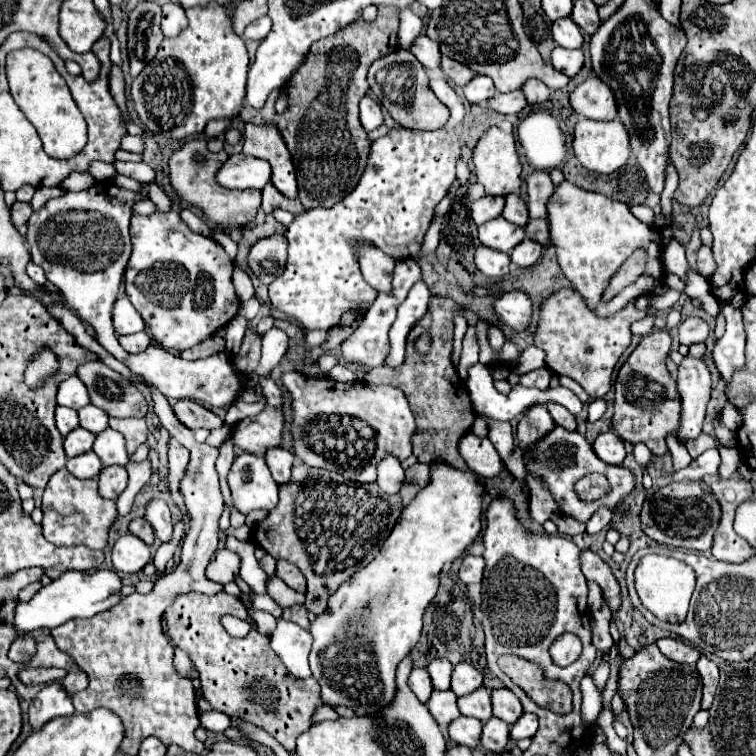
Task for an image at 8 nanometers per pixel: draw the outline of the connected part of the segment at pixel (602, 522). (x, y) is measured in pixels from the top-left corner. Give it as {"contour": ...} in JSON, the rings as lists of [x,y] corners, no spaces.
{"contour":[[[600,507],[600,511],[596,511],[596,515],[592,515],[592,519],[588,519],[588,523],[586,523],[588,529],[586,531],[590,535],[602,531],[610,523],[610,517],[612,517],[612,511],[608,507]]]}

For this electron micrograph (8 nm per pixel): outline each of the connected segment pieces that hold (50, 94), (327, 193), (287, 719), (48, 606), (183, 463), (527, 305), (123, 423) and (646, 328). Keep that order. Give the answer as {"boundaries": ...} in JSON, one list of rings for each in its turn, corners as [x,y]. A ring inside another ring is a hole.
{"boundaries":[[[[36,49],[12,51],[6,57],[6,77],[8,77],[14,101],[18,103],[22,113],[30,119],[30,123],[36,127],[44,143],[44,151],[56,159],[70,159],[78,155],[88,141],[86,121],[80,115],[68,91],[68,85],[64,83],[62,75],[56,71],[50,57],[42,55]]],[[[386,7],[386,13],[378,13],[372,23],[358,19],[336,35],[324,37],[310,47],[304,65],[282,87],[290,95],[282,115],[274,111],[280,89],[268,95],[264,109],[256,111],[248,107],[248,103],[240,109],[242,121],[258,125],[274,123],[280,129],[296,167],[298,199],[306,209],[334,205],[358,185],[370,153],[368,133],[360,127],[358,119],[358,103],[368,91],[366,73],[372,61],[398,49],[396,33],[398,17],[392,7]]],[[[190,591],[186,595],[180,595],[166,609],[164,629],[172,639],[172,643],[180,647],[198,669],[204,699],[216,711],[224,711],[232,717],[232,725],[224,731],[228,739],[250,743],[236,729],[236,721],[238,717],[242,717],[262,727],[270,735],[274,735],[284,745],[284,749],[294,755],[296,737],[310,727],[314,707],[322,705],[320,687],[312,677],[308,679],[292,677],[282,665],[282,661],[278,659],[278,655],[270,649],[270,637],[258,633],[256,629],[252,629],[244,639],[230,637],[220,623],[224,615],[234,615],[234,617],[252,621],[242,601],[234,595],[220,593],[214,597],[208,597],[208,595]]],[[[94,569],[90,573],[66,571],[50,585],[42,587],[28,603],[18,603],[14,625],[20,633],[34,631],[42,627],[58,627],[68,619],[92,617],[100,611],[108,611],[122,601],[122,579],[114,569]]],[[[170,439],[170,451],[168,451],[168,489],[172,501],[176,507],[186,515],[187,509],[184,507],[184,497],[180,495],[180,479],[184,477],[184,471],[188,467],[188,449],[176,443],[176,439]]],[[[502,291],[492,303],[498,321],[512,331],[524,331],[532,319],[532,301],[524,291]]],[[[112,417],[110,427],[126,437],[128,455],[132,455],[136,451],[136,447],[146,441],[146,435],[148,435],[148,427],[146,427],[144,419],[114,419]]],[[[648,308],[647,315],[642,319],[631,326],[632,334],[645,336],[649,334],[654,326],[654,317],[653,317],[653,310],[652,308]]]]}

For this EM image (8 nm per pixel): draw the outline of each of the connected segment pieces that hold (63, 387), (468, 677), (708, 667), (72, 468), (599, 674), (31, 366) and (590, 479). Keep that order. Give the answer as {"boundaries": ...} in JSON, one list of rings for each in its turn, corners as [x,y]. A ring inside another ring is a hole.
{"boundaries":[[[[76,375],[68,377],[64,383],[60,383],[60,387],[58,387],[58,405],[80,409],[88,403],[90,403],[88,389]]],[[[458,663],[452,673],[452,691],[462,697],[482,687],[482,673],[476,671],[470,663]]],[[[702,655],[696,663],[698,667],[698,673],[702,677],[702,683],[704,683],[704,699],[702,699],[702,709],[708,709],[712,699],[714,699],[714,693],[716,693],[716,685],[718,685],[718,665],[714,661],[710,661],[706,655]]],[[[88,451],[84,455],[78,455],[78,457],[68,459],[66,469],[74,477],[78,477],[78,479],[92,479],[92,477],[96,477],[102,471],[102,463],[100,463],[100,459],[98,459],[96,453]]],[[[602,655],[602,659],[600,659],[600,665],[598,665],[598,669],[592,673],[592,679],[594,679],[594,685],[596,685],[596,689],[602,693],[604,691],[604,687],[606,687],[606,681],[608,681],[608,675],[610,675],[610,669],[608,669],[608,665],[606,665],[606,655]]],[[[42,347],[38,351],[38,355],[34,355],[26,367],[26,373],[24,373],[24,381],[28,383],[28,387],[36,389],[44,383],[44,379],[52,377],[56,371],[58,371],[58,359],[56,359],[56,353],[48,347]]],[[[591,473],[579,479],[574,489],[580,500],[595,501],[605,495],[610,490],[610,486],[606,477]]]]}

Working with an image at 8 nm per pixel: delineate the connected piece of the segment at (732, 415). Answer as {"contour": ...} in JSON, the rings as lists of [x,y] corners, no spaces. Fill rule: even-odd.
{"contour":[[[730,403],[724,405],[720,419],[722,419],[722,423],[724,423],[730,431],[738,431],[738,427],[742,425],[742,417],[740,417],[738,409],[736,409],[734,405],[730,405]]]}

